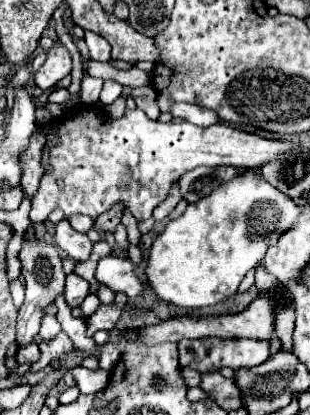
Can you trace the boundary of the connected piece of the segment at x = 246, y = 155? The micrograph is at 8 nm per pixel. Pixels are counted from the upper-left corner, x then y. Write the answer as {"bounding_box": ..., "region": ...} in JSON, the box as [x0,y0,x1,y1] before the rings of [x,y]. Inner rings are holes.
{"bounding_box":[28,103,294,223],"region":[[[96,103],[78,105],[72,111],[66,111],[58,117],[52,133],[56,139],[44,141],[44,149],[50,151],[50,167],[32,197],[32,209],[28,215],[32,223],[46,221],[54,209],[62,209],[66,217],[82,213],[96,219],[116,203],[122,203],[136,221],[146,221],[186,171],[200,165],[256,167],[294,147],[294,143],[288,141],[272,141],[244,133],[228,123],[198,127],[188,121],[152,121],[138,107],[126,109],[120,119],[112,119]],[[56,179],[64,181],[62,189],[56,189]]]}

